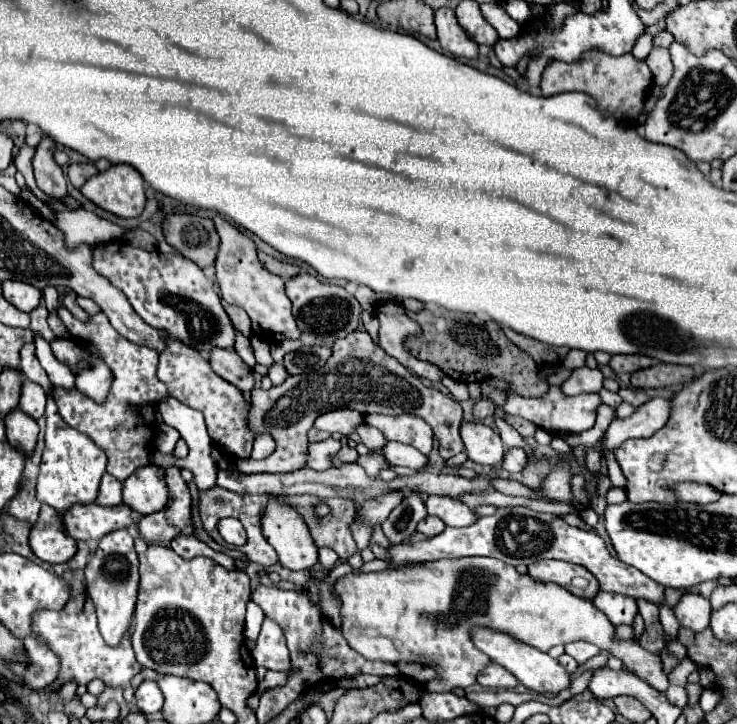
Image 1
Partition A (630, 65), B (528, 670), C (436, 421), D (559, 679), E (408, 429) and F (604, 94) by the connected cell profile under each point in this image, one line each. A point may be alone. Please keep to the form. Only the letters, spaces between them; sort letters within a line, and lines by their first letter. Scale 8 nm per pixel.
A F
B D
C
E

